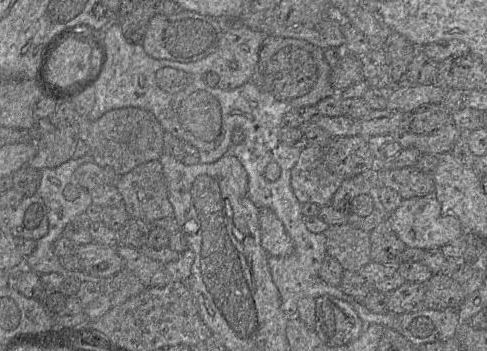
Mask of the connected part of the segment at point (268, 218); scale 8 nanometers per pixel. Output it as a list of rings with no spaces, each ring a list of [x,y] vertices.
[[[259,209],[261,245],[269,256],[289,256],[294,244],[287,234],[283,223],[276,214],[268,209]]]

